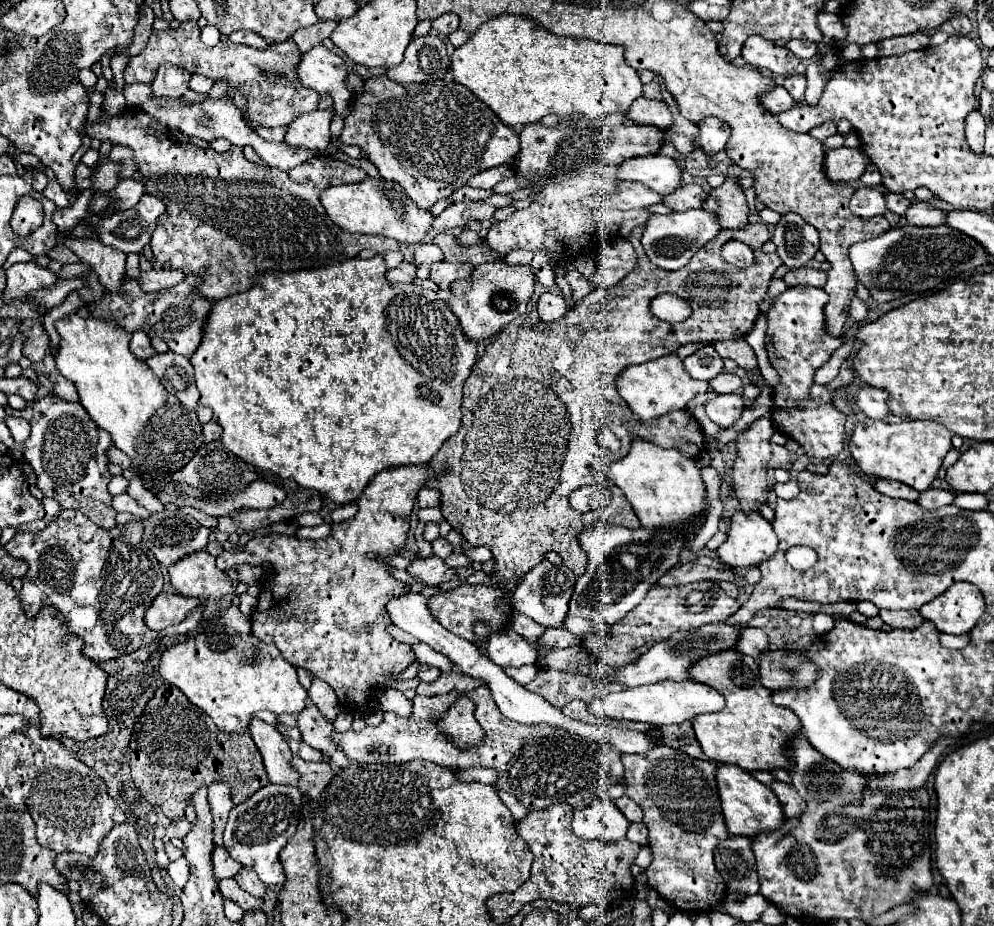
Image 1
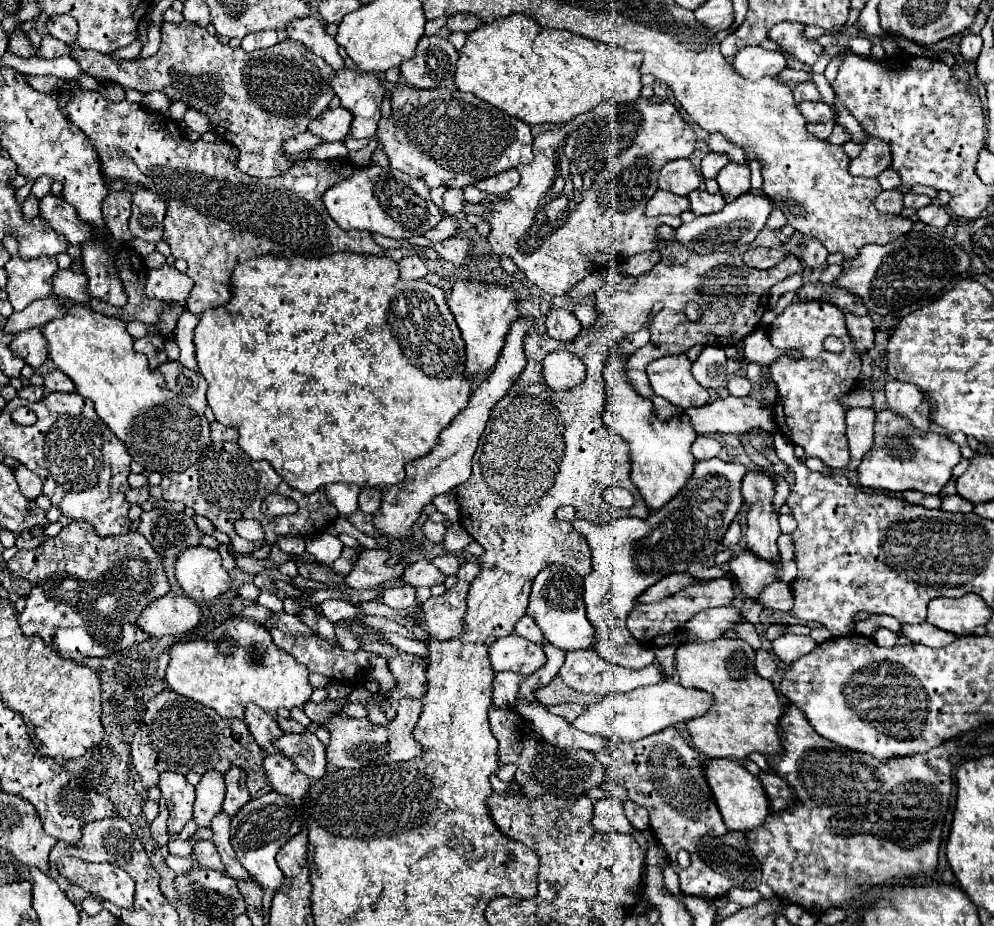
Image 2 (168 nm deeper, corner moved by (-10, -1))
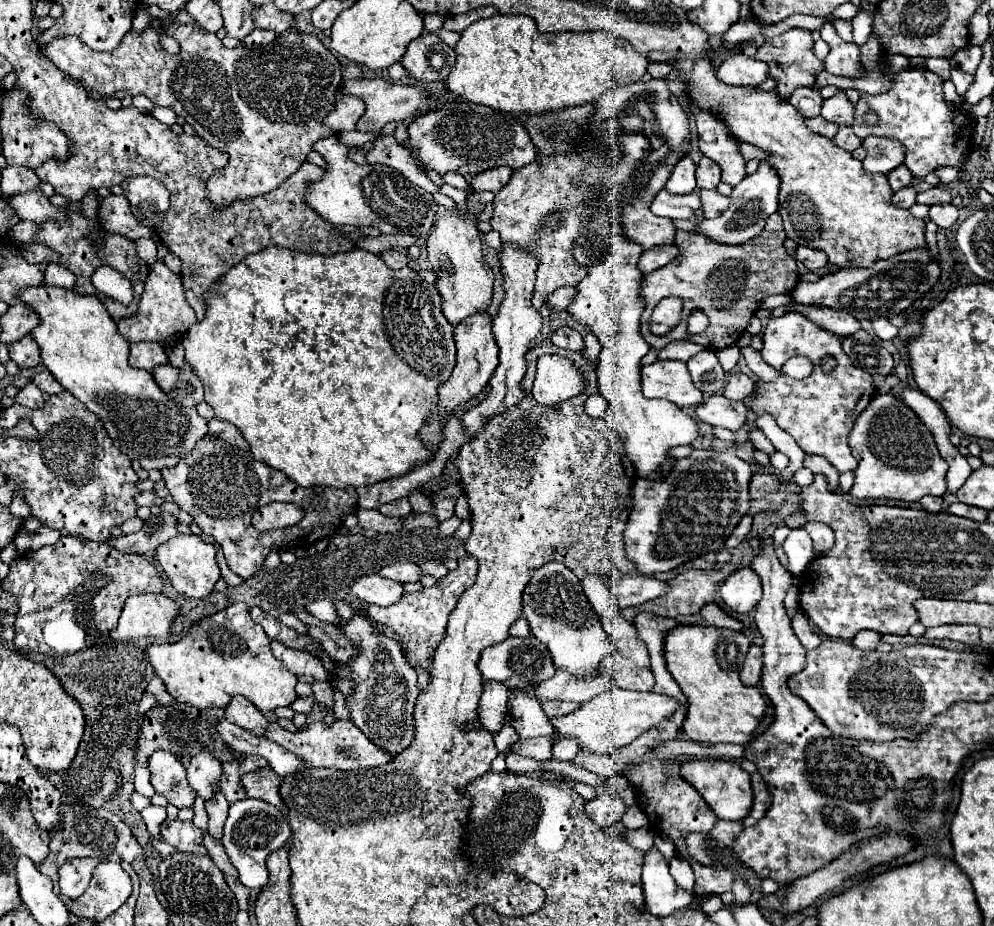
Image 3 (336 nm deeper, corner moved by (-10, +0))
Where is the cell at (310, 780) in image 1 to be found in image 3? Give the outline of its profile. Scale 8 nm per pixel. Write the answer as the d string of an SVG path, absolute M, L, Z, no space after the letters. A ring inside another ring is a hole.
M262 767L260 771L242 775L242 785L246 787L248 797L268 801L284 811L284 803L280 803L280 777L270 769L272 767Z

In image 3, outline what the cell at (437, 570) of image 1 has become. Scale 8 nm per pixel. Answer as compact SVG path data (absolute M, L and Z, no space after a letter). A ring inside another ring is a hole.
M408 561L408 563L392 563L380 569L380 575L398 583L410 583L410 581L420 581L422 579L422 571L416 563Z

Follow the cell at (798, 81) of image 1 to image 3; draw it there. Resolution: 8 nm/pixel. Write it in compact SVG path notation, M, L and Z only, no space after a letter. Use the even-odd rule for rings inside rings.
M798 87L792 95L790 95L792 105L804 115L804 117L816 117L820 115L820 107L822 107L822 97L820 91L814 87Z

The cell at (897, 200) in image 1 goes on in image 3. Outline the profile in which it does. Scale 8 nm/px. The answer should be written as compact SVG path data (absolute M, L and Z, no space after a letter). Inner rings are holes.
M930 187L916 195L916 203L922 203L922 205L938 205L938 203L950 203L950 201L952 201L952 195L940 187Z

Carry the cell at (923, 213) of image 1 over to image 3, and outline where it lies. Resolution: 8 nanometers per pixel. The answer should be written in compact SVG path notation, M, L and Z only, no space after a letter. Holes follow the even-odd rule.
M950 203L944 205L932 205L928 217L938 225L938 227L952 227L958 219L958 209Z

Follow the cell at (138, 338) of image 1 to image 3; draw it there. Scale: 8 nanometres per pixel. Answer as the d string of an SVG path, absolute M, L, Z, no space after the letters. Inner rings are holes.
M130 343L130 365L152 371L156 365L166 365L168 357L158 343Z

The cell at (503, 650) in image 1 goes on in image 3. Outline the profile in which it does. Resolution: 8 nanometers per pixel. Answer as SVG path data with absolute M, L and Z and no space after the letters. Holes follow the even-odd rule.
M528 635L524 639L518 637L508 637L506 641L492 645L482 651L482 657L478 661L478 669L484 677L484 681L502 681L508 689L512 687L536 687L540 681L550 679L556 671L552 663L552 655L548 655L548 647L540 643L534 635Z

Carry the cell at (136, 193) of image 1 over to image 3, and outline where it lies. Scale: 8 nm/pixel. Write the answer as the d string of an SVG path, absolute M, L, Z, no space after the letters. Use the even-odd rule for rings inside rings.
M108 195L106 199L100 201L100 223L108 233L124 235L126 239L132 241L152 235L152 229L140 227L124 195Z

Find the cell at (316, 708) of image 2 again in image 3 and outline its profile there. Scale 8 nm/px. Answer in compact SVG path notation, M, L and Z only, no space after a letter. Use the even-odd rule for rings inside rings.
M298 697L298 699L292 703L292 709L294 709L296 713L304 713L304 715L308 715L308 713L312 711L312 707L314 707L314 697Z

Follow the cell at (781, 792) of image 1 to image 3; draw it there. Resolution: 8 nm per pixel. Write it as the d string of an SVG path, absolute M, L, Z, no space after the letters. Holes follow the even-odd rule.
M758 771L752 775L752 789L754 789L754 805L752 805L752 811L748 813L748 817L744 819L744 825L754 825L764 815L764 811L768 811L768 807L772 803L768 785L764 783L764 779Z

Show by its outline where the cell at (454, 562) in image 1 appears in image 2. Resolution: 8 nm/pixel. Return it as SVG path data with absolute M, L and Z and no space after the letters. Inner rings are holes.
M446 554L446 556L438 556L438 558L434 558L432 560L432 564L442 572L442 574L446 574L446 576L450 576L450 574L456 574L458 572L458 558L454 556L454 554Z

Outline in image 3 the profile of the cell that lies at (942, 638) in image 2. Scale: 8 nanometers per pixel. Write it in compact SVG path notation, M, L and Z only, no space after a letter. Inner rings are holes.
M940 625L926 629L924 639L952 639L952 641L962 641L966 645L978 645L978 627L976 625Z

